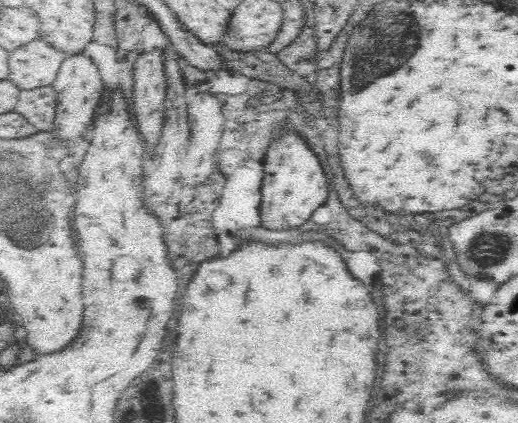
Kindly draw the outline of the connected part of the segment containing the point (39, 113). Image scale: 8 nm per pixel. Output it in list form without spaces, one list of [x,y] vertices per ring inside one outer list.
[[[52,83],[36,85],[36,88],[26,88],[18,92],[16,112],[25,116],[38,129],[40,135],[51,129],[51,118],[55,105],[56,91]]]

